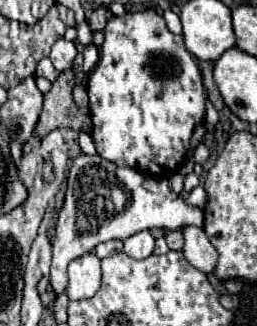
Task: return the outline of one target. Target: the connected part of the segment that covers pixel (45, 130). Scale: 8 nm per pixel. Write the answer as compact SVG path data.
M62 73L54 83L52 89L44 95L44 109L40 113L36 133L40 139L46 137L50 131L60 127L70 127L74 131L90 133L92 130L91 117L84 115L80 107L72 99L74 87L74 73Z

